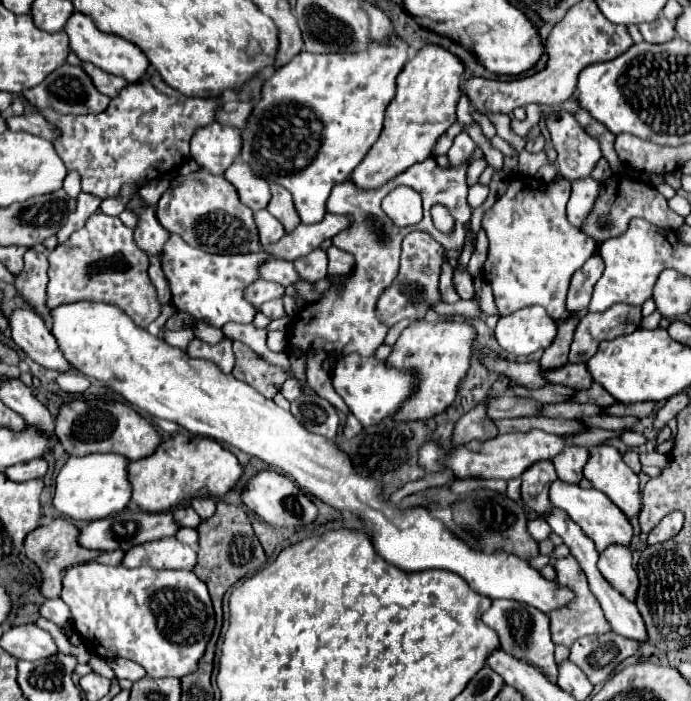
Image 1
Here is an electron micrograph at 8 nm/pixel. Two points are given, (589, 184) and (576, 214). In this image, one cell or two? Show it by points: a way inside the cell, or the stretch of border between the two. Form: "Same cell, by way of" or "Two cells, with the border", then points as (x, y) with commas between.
Same cell, by way of (580, 199)

